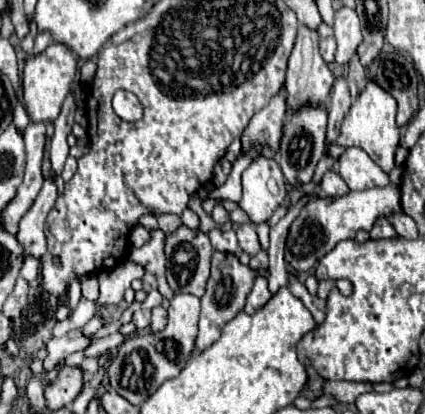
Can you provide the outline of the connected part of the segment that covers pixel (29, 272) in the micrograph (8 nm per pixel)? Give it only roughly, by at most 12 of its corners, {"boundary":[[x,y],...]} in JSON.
{"boundary":[[27,258],[21,276],[27,282],[37,278],[39,260]]}

